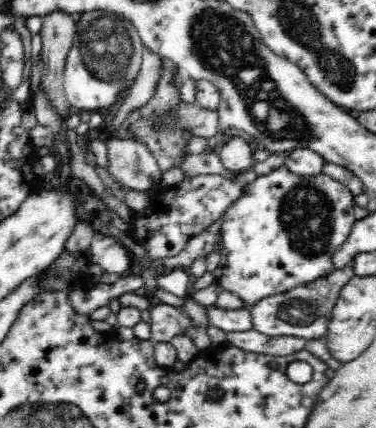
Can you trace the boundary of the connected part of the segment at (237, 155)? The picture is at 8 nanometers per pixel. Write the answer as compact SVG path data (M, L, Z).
M233 135L218 149L219 161L226 172L238 174L245 172L255 163L253 159L255 144L245 141L241 136Z

